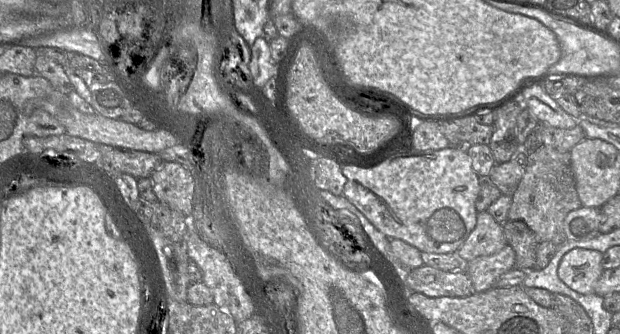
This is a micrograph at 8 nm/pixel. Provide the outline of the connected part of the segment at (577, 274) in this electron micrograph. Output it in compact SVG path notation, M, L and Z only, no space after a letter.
M574 248L566 253L558 267L558 277L572 290L588 295L595 293L596 284L604 269L603 253Z

